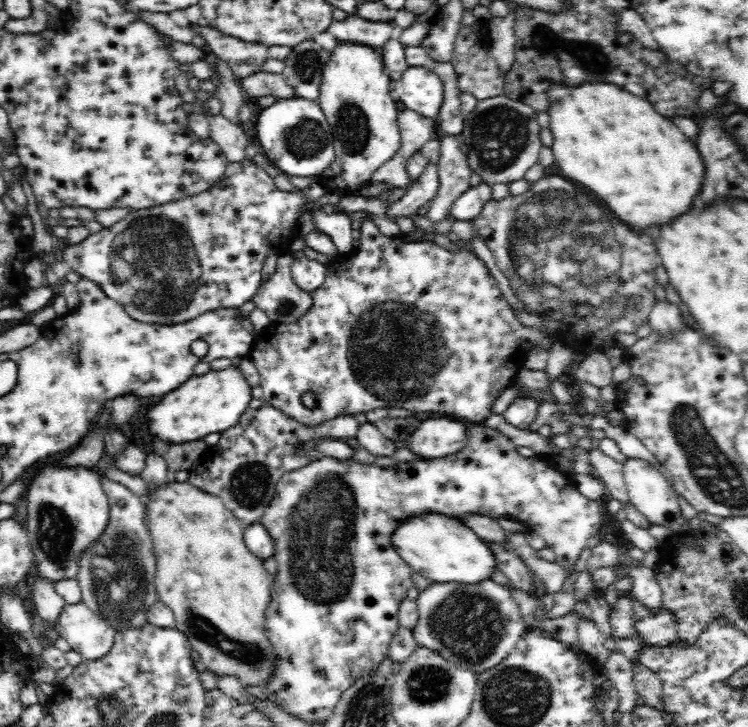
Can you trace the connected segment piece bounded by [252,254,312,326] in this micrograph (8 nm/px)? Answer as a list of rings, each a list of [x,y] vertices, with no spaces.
[[[292,254],[278,256],[276,270],[264,276],[260,290],[252,298],[252,304],[262,310],[272,324],[288,326],[300,320],[300,316],[312,308],[312,296],[298,288],[290,276],[292,260]]]

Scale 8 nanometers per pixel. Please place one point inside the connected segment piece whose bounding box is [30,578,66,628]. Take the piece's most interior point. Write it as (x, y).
(48, 606)

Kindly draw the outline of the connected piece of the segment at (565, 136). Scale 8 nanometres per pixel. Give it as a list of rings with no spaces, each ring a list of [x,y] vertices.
[[[584,82],[580,86],[552,84],[548,90],[548,100],[550,104],[546,114],[550,118],[548,130],[554,136],[550,146],[554,164],[566,180],[574,180],[592,190],[598,198],[606,200],[620,220],[648,228],[650,224],[668,222],[692,206],[692,196],[696,196],[700,190],[704,176],[702,158],[698,156],[692,138],[686,138],[670,118],[660,116],[648,100],[626,92],[616,84],[598,82]]]

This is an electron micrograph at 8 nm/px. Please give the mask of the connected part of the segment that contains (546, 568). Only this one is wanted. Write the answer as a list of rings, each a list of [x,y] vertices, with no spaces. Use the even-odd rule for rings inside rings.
[[[508,534],[510,538],[506,538],[506,544],[510,550],[514,550],[534,572],[536,580],[544,582],[544,588],[548,594],[558,594],[562,590],[562,586],[566,584],[566,580],[572,576],[572,572],[564,570],[558,562],[546,562],[538,556],[538,552],[534,548],[528,546],[528,534]]]

